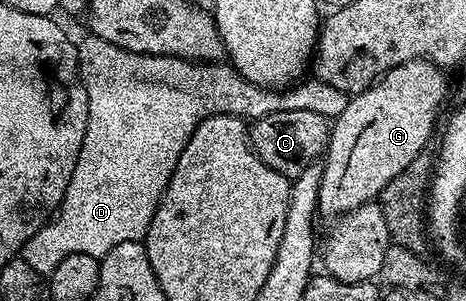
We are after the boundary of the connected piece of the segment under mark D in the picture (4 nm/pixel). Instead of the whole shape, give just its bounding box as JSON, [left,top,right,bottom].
[21,33,349,277]

